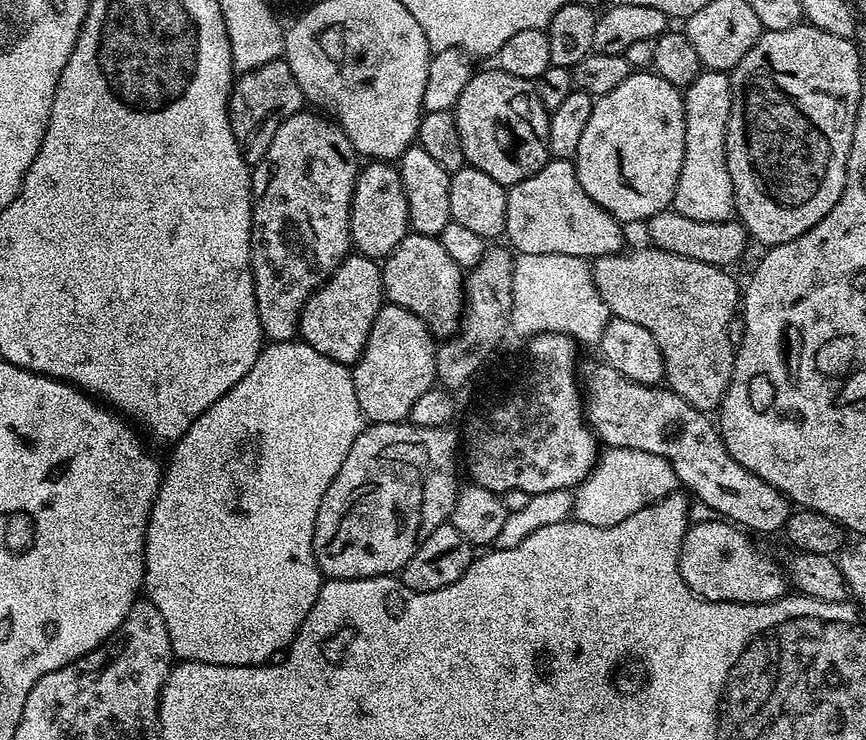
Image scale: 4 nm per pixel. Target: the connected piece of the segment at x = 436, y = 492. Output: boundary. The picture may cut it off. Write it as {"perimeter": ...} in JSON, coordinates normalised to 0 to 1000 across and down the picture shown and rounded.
{"perimeter":[[[426,572],[413,586],[395,635],[386,641],[386,651],[372,668],[367,700],[363,711],[360,747],[370,766],[371,780],[380,784],[412,784],[428,778],[450,778],[478,754],[478,743],[507,708],[521,699],[527,681],[527,627],[529,632],[529,589],[521,577],[488,578],[482,573]]]}

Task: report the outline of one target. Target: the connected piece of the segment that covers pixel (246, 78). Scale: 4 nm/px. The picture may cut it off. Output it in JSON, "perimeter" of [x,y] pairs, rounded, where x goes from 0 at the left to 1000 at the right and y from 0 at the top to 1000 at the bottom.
{"perimeter":[[[326,78],[313,81],[288,97],[278,97],[271,104],[268,124],[263,130],[263,158],[270,176],[282,218],[288,224],[299,223],[321,170],[339,153],[352,145],[353,136],[339,105],[339,95]]]}

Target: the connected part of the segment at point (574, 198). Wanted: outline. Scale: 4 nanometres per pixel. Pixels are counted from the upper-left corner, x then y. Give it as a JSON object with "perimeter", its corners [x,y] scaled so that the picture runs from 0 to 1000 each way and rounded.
{"perimeter":[[[634,215],[621,235],[612,235],[612,241],[590,250],[585,262],[582,319],[599,343],[654,343],[687,349],[710,346],[722,334],[722,309],[715,297],[695,284],[695,278],[691,278],[677,257],[672,257],[661,216]]]}

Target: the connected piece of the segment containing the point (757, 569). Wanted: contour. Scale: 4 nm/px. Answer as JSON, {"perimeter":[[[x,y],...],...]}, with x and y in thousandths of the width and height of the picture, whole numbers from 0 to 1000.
{"perimeter":[[[833,700],[800,707],[785,743],[785,774],[797,797],[823,816],[888,816],[911,799],[912,785],[901,768],[872,735],[860,715]]]}

